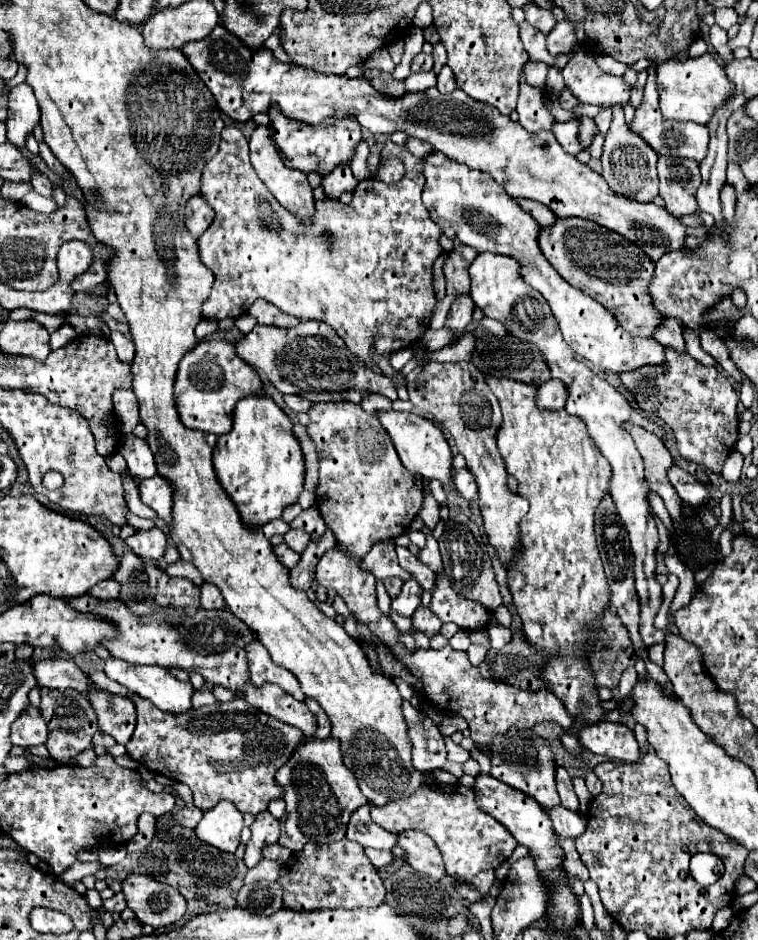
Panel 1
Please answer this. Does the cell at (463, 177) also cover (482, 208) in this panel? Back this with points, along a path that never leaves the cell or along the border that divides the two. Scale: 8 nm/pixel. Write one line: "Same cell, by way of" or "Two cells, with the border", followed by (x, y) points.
Same cell, by way of (473, 193)

